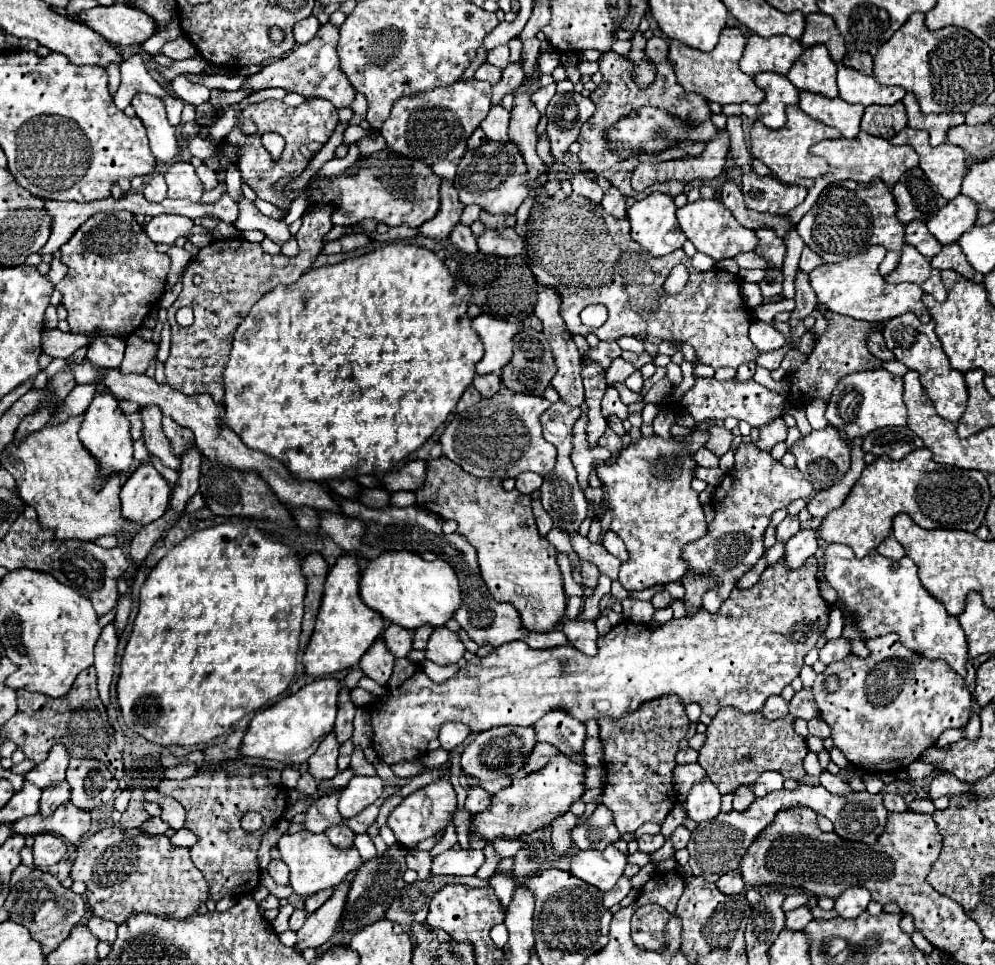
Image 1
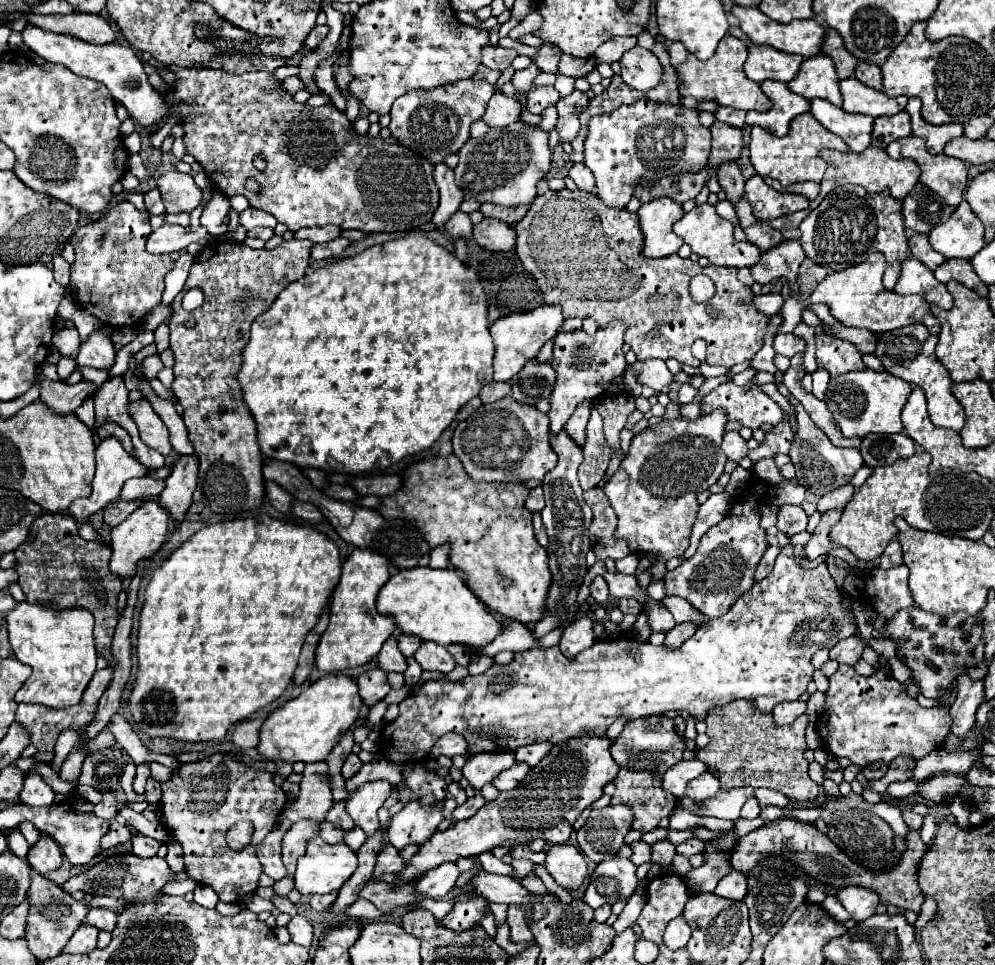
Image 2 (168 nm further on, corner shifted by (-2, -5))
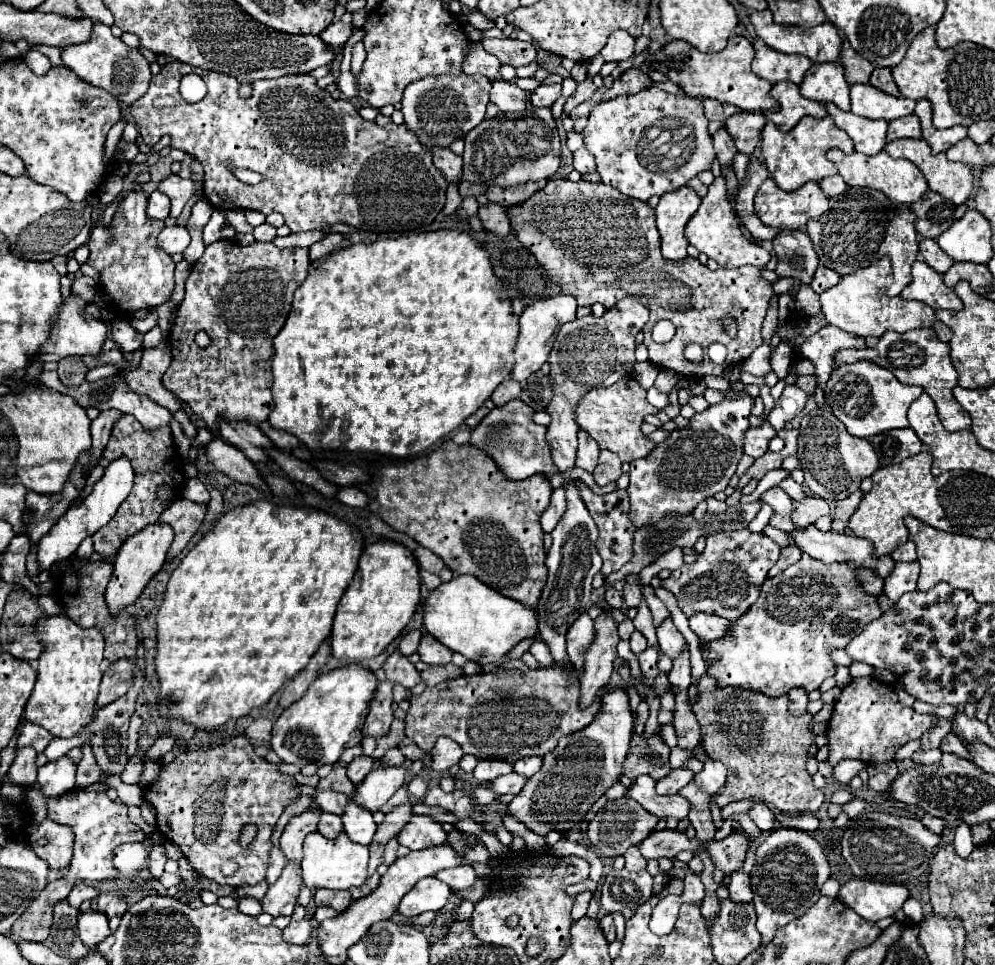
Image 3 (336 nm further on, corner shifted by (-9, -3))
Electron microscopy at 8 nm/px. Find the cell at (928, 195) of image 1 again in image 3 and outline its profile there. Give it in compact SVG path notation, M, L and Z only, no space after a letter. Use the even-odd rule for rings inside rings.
M926 192L924 198L914 202L910 208L918 218L916 230L924 238L932 238L932 240L936 240L944 230L948 230L954 224L954 220L960 220L956 218L958 206L954 206L936 192Z

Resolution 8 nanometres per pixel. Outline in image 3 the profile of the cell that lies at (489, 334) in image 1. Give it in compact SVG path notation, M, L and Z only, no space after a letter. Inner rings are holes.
M570 294L550 296L550 298L538 300L532 306L528 306L520 316L520 336L518 336L518 342L516 342L516 348L514 348L516 364L514 364L514 370L512 370L510 376L514 380L522 382L528 376L532 376L534 372L538 372L550 356L558 328L566 322L572 322L574 318L576 318L576 298L570 296Z

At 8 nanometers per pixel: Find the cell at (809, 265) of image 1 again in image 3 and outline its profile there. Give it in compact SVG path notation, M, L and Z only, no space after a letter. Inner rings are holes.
M818 266L818 270L816 270L814 280L810 282L810 286L812 286L812 290L814 290L816 294L822 294L824 290L832 288L832 286L838 284L838 282L840 282L840 274L838 274L838 272L834 272L834 270L826 268L826 266Z

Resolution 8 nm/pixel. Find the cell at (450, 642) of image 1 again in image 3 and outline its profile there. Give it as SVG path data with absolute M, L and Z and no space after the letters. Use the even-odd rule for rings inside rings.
M426 630L422 632L422 640L420 640L420 646L418 646L418 654L420 654L420 660L422 662L426 662L426 664L438 664L438 666L448 664L450 658L452 658L452 650L446 648L444 644L440 644Z

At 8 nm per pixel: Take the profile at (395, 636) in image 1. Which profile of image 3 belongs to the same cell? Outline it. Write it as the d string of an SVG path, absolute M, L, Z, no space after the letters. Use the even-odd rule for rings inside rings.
M398 650L386 658L382 668L384 668L386 678L392 684L400 684L404 688L414 688L420 682L420 674L414 668L414 664L404 654L400 654Z

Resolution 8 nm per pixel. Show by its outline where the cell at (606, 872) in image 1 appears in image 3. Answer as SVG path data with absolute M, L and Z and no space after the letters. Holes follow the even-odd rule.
M610 870L610 874L602 880L600 906L608 912L620 912L624 908L636 910L654 894L652 884L652 876L646 870Z

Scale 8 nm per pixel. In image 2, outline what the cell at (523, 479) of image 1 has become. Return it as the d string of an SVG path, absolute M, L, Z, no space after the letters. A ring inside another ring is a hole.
M541 486L531 488L531 492L529 492L527 500L525 500L525 508L531 510L531 512L537 512L537 510L543 510L543 506L545 506L545 500L543 500L543 490L541 490Z

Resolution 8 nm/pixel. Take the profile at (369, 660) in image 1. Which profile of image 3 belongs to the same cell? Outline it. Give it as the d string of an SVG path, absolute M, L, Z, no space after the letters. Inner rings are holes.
M382 680L378 684L374 700L370 702L370 712L368 712L366 722L362 726L362 734L378 740L378 738L388 734L392 720L394 720L394 714L392 714L392 684L388 680Z

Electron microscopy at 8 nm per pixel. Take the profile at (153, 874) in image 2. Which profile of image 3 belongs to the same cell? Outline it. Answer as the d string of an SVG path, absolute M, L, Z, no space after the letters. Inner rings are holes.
M80 884L80 886L74 886L74 888L72 888L72 892L68 894L66 900L70 902L70 906L74 906L74 908L78 910L84 900L92 900L94 896L98 896L98 890L96 890L96 888L88 888L88 886Z

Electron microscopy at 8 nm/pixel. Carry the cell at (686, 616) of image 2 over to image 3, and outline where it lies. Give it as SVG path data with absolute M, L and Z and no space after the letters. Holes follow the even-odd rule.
M694 614L690 620L690 630L700 636L700 640L712 642L714 638L722 638L722 634L730 632L730 622L726 618L718 618L714 614Z

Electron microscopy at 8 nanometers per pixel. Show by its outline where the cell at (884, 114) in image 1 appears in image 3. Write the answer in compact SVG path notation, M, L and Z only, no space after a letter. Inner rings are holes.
M910 114L910 116L904 116L904 118L898 118L898 120L890 122L888 142L898 140L898 138L922 138L920 122L918 122L916 114Z

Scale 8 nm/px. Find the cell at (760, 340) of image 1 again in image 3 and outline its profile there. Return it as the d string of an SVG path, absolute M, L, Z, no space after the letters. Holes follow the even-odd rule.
M824 326L814 336L806 338L800 350L802 356L814 364L817 383L824 388L836 364L834 356L840 350L862 350L862 348L866 348L864 338L842 332L836 326Z

